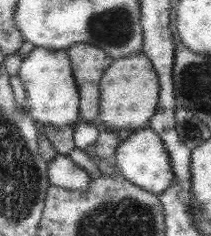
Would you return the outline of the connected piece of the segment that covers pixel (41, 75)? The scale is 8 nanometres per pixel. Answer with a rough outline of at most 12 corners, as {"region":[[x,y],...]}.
{"region":[[34,47],[19,79],[43,125],[82,121],[66,50]]}

